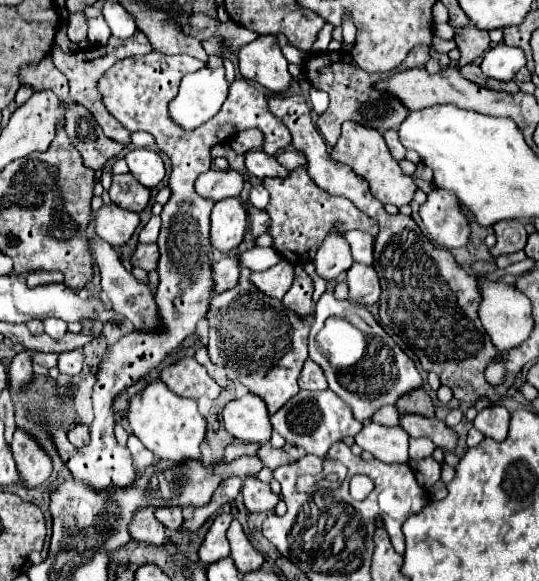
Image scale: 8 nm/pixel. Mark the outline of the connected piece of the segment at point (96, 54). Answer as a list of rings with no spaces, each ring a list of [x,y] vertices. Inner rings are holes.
[[[137,29],[137,33],[131,39],[111,37],[109,43],[105,43],[105,45],[91,45],[87,49],[75,49],[71,53],[65,53],[61,47],[53,45],[51,59],[53,59],[55,67],[59,67],[59,71],[63,71],[63,75],[69,81],[69,97],[75,99],[77,103],[81,103],[83,107],[87,107],[87,111],[91,111],[93,119],[101,125],[103,133],[109,139],[115,139],[117,143],[123,143],[123,147],[129,147],[131,145],[131,131],[127,131],[117,119],[113,119],[113,115],[107,111],[107,107],[103,107],[103,101],[101,101],[101,95],[99,95],[99,89],[97,89],[97,81],[118,60],[129,56],[145,55],[151,51],[152,47],[147,36],[143,35],[143,31]],[[119,43],[124,44],[119,47]]]

